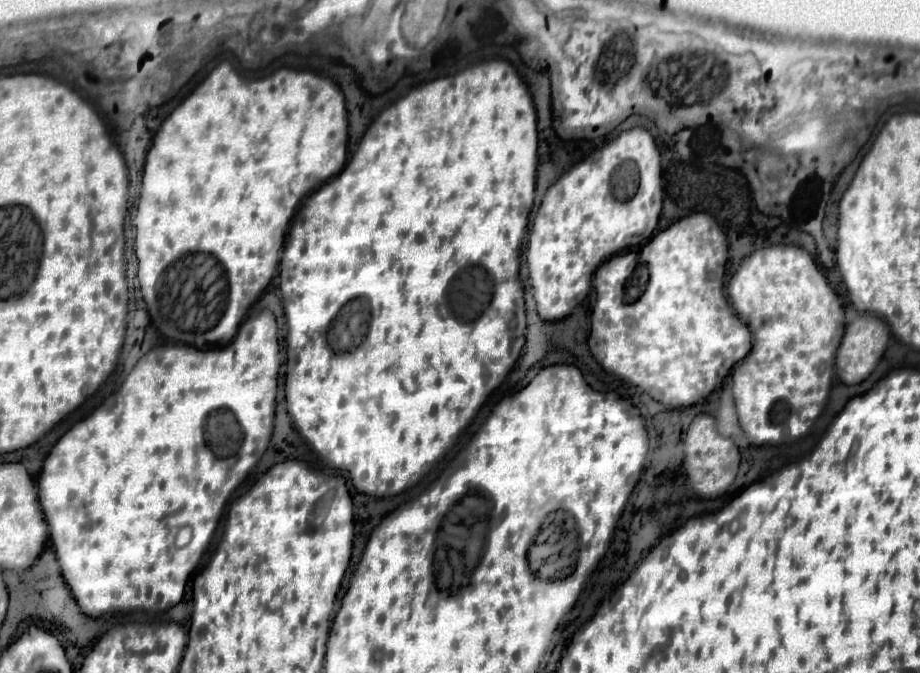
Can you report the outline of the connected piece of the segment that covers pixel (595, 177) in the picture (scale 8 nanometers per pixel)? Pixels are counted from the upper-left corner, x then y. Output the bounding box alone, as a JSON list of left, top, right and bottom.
[527,129,663,321]

